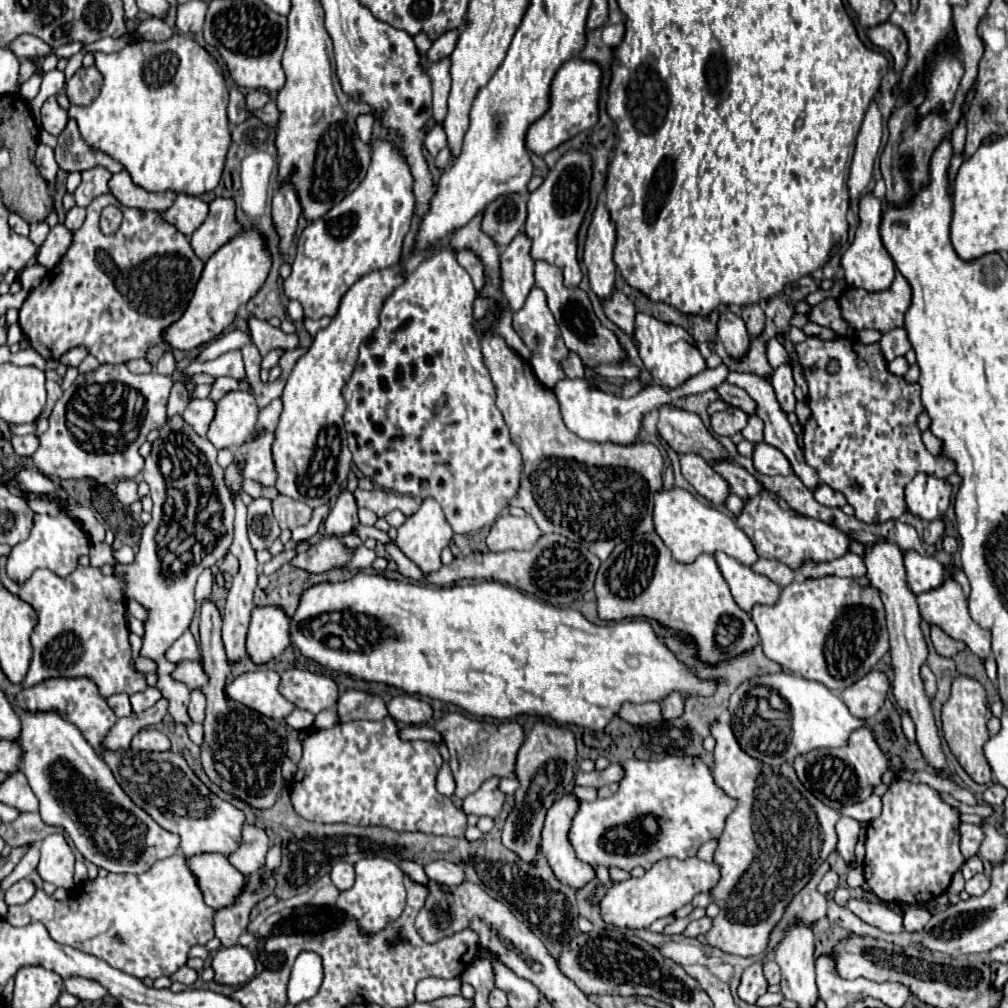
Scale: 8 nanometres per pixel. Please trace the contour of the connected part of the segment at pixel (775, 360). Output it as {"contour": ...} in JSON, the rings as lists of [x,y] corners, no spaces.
{"contour":[[[776,338],[767,342],[765,355],[767,355],[767,361],[769,361],[769,365],[771,365],[773,369],[777,369],[779,365],[783,365],[783,363],[789,361],[787,351]]]}

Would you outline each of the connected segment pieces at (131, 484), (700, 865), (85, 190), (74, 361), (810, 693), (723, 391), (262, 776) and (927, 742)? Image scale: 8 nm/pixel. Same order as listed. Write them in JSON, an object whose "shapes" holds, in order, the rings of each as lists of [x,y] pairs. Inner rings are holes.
{"shapes":[[[[123,479],[117,483],[117,499],[123,503],[123,505],[131,505],[133,501],[139,499],[137,495],[137,483],[133,479]]],[[[697,857],[689,859],[661,859],[657,861],[641,879],[627,879],[621,883],[613,883],[603,901],[601,901],[601,913],[607,923],[613,923],[617,927],[649,927],[653,921],[673,915],[683,905],[691,903],[695,895],[711,891],[721,877],[721,869],[717,869],[715,863],[701,861]]],[[[93,167],[81,173],[83,179],[79,189],[75,191],[75,201],[79,207],[87,207],[95,197],[109,193],[109,177],[111,173],[105,167]]],[[[75,347],[75,349],[67,351],[59,361],[61,361],[63,365],[67,365],[67,367],[77,367],[77,365],[83,361],[85,355],[87,355],[87,349],[85,349],[85,347]]],[[[771,673],[771,675],[761,675],[758,679],[758,685],[765,685],[770,690],[779,691],[779,694],[789,704],[789,713],[791,713],[791,739],[789,739],[789,745],[785,749],[785,753],[781,753],[781,757],[777,757],[777,761],[793,761],[795,755],[803,755],[815,747],[841,747],[847,743],[847,737],[853,729],[861,727],[863,721],[861,719],[855,719],[849,709],[845,707],[845,703],[841,701],[841,697],[835,693],[835,691],[829,691],[825,685],[821,685],[819,681],[809,681],[809,679],[803,679],[803,677],[797,677],[797,675],[791,675],[791,673]]],[[[723,381],[719,387],[715,387],[715,391],[719,393],[719,397],[721,397],[725,403],[743,409],[743,411],[749,413],[749,415],[755,413],[755,403],[753,403],[753,399],[751,399],[743,389],[739,389],[739,387]]],[[[207,599],[201,605],[199,621],[199,649],[203,655],[205,675],[209,677],[207,685],[201,687],[207,697],[201,763],[207,777],[225,793],[243,799],[255,809],[267,809],[281,793],[281,761],[287,755],[287,731],[279,721],[269,719],[241,703],[231,703],[231,699],[225,697],[225,685],[233,681],[233,675],[221,641],[221,625],[219,609],[211,599]]],[[[881,541],[877,545],[869,545],[865,547],[865,567],[867,567],[867,579],[871,583],[871,587],[875,587],[881,595],[881,601],[885,605],[885,613],[887,613],[887,629],[889,629],[889,645],[891,645],[891,659],[893,659],[893,669],[895,669],[895,679],[891,683],[893,695],[897,699],[897,705],[901,709],[907,709],[915,721],[917,727],[917,743],[923,751],[923,755],[927,757],[927,761],[939,771],[939,773],[947,773],[947,759],[941,753],[941,743],[939,743],[939,735],[937,735],[937,727],[933,721],[933,713],[931,713],[931,705],[929,705],[929,697],[923,691],[923,681],[919,675],[921,665],[927,661],[927,643],[925,637],[921,633],[921,615],[919,615],[919,607],[917,607],[917,599],[911,593],[911,589],[907,587],[905,581],[905,567],[903,567],[903,553],[901,549],[891,543],[891,541]]]]}

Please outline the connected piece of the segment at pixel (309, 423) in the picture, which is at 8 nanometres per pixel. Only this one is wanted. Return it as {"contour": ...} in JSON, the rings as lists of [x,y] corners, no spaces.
{"contour":[[[397,265],[385,271],[373,271],[359,279],[345,293],[329,327],[315,335],[309,351],[295,363],[281,395],[283,413],[279,417],[271,449],[277,469],[275,489],[281,495],[303,501],[315,509],[329,503],[345,487],[347,473],[351,469],[351,453],[345,441],[345,399],[341,389],[351,377],[361,341],[367,339],[379,325],[377,317],[383,301],[405,281],[401,277],[401,269],[403,267]]]}

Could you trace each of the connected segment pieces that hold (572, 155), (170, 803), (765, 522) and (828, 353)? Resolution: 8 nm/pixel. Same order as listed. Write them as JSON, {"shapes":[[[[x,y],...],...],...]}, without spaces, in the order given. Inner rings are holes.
{"shapes":[[[[567,151],[549,171],[543,185],[529,195],[525,233],[531,237],[531,257],[535,261],[547,261],[563,271],[565,287],[577,287],[581,281],[581,269],[577,261],[577,231],[583,223],[583,215],[589,207],[589,183],[591,183],[591,159],[581,151]]],[[[104,751],[102,756],[121,789],[129,795],[129,799],[147,815],[151,815],[157,825],[181,837],[179,847],[185,857],[201,853],[229,855],[237,851],[237,845],[241,845],[245,813],[211,793],[189,769],[187,761],[181,755],[171,751],[154,752],[154,755],[145,755],[145,761],[139,761],[135,765],[121,765],[124,755],[126,752]],[[163,761],[171,763],[171,771],[163,769]]],[[[767,489],[765,493],[761,493],[761,497],[751,497],[749,501],[745,501],[741,515],[737,515],[737,527],[743,529],[749,539],[753,539],[757,531],[767,531],[767,539],[771,541],[771,547],[775,551],[777,549],[783,551],[783,555],[777,555],[777,559],[787,563],[791,569],[797,569],[803,559],[831,561],[849,551],[849,537],[843,531],[819,519],[797,515],[793,509],[783,509],[779,505],[779,497]]],[[[807,337],[803,343],[795,345],[795,349],[799,353],[807,385],[811,381],[811,419],[803,425],[805,459],[817,471],[821,483],[827,483],[831,489],[837,489],[847,497],[847,503],[853,505],[859,521],[885,523],[889,519],[899,519],[907,511],[903,489],[917,473],[929,473],[937,479],[945,479],[955,473],[955,465],[949,459],[933,457],[921,441],[921,431],[917,427],[917,415],[923,411],[919,385],[909,385],[903,377],[889,373],[877,343],[861,345],[857,339],[847,337],[837,337],[831,341]],[[831,357],[839,359],[839,371],[835,375],[825,371]]]]}

